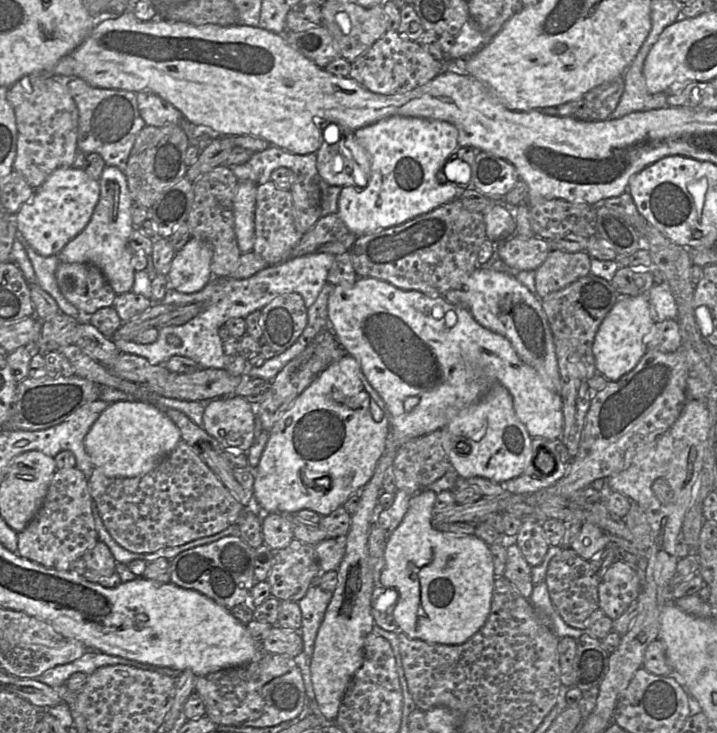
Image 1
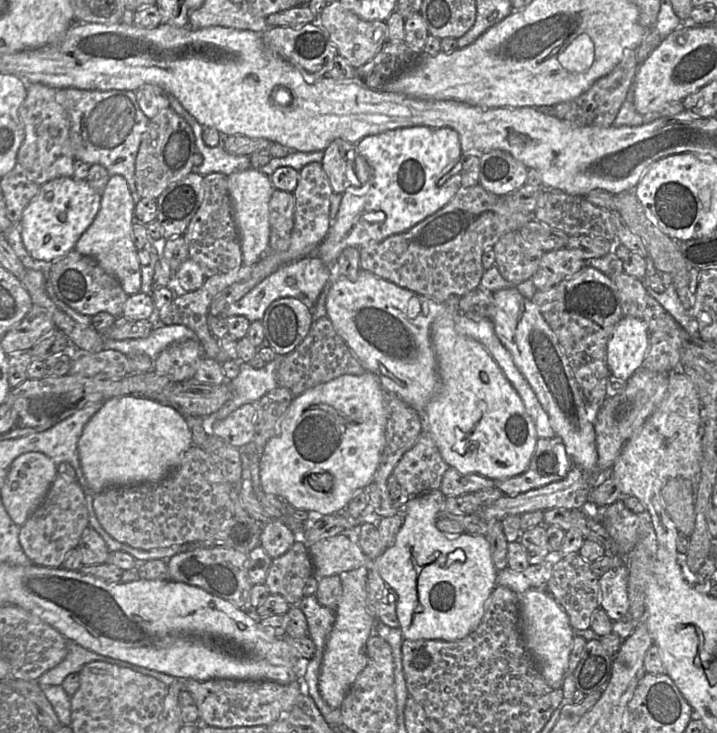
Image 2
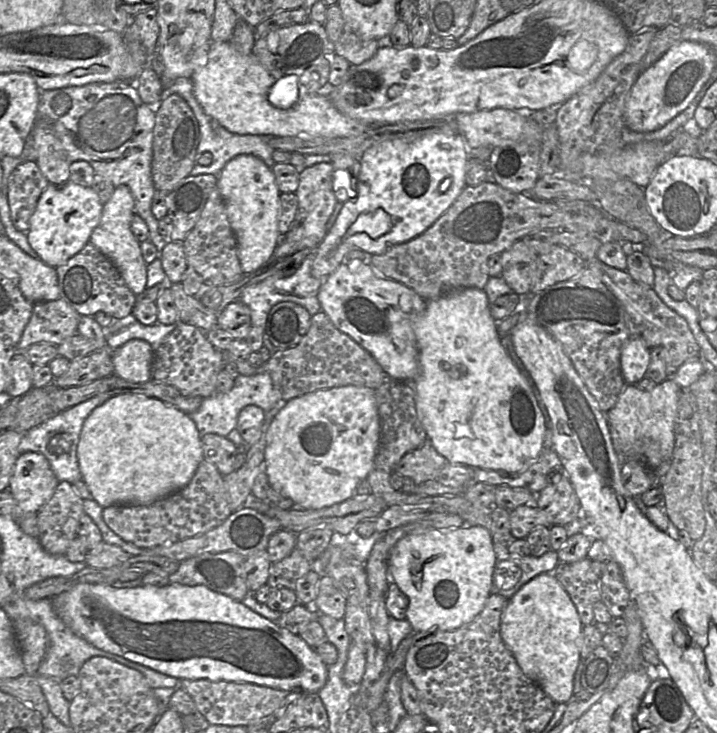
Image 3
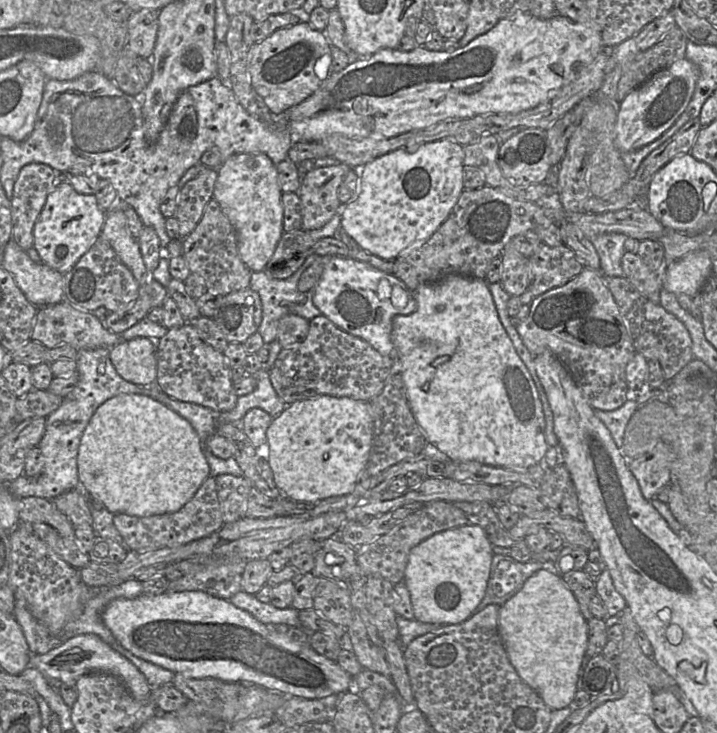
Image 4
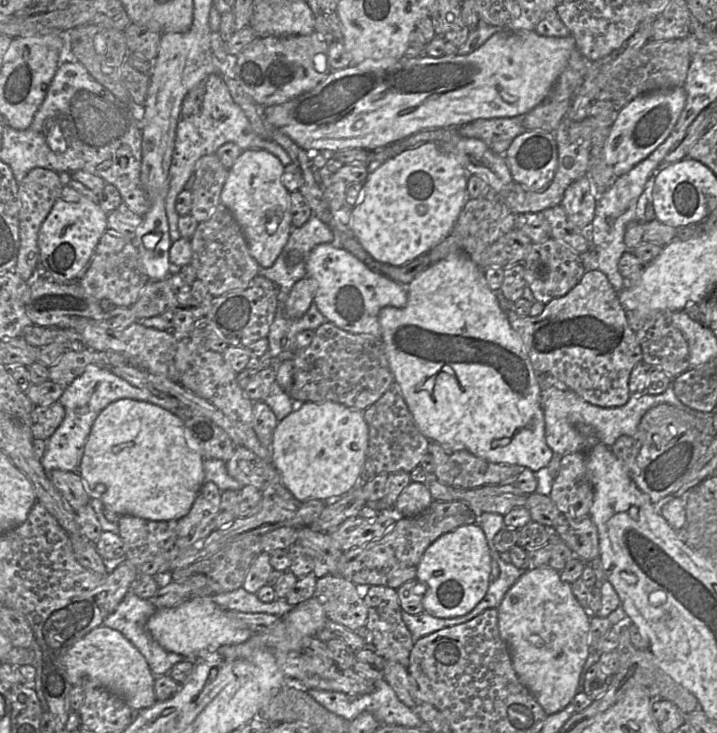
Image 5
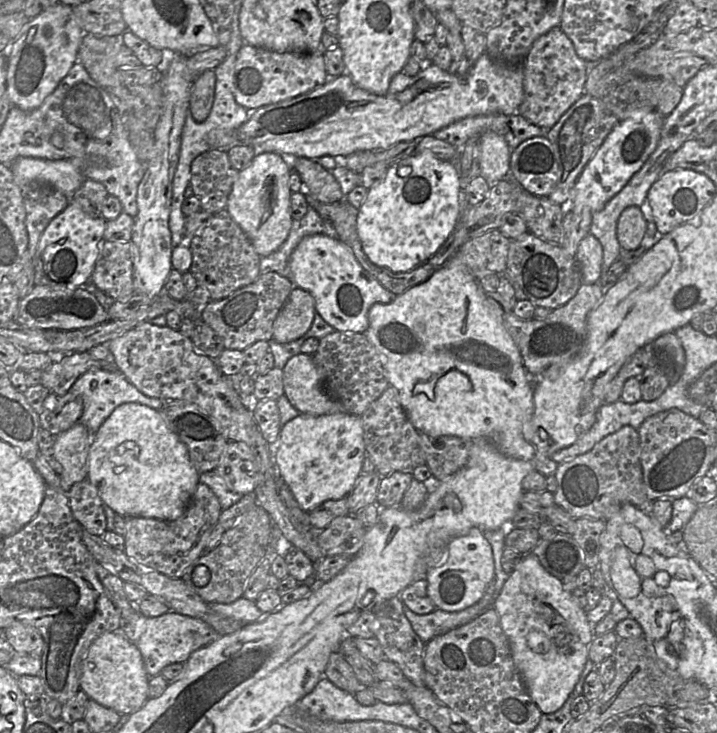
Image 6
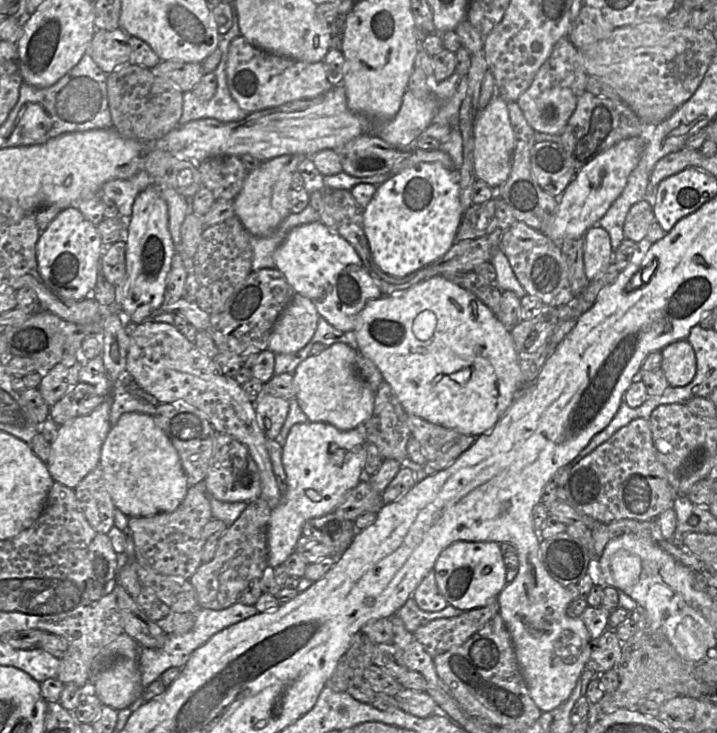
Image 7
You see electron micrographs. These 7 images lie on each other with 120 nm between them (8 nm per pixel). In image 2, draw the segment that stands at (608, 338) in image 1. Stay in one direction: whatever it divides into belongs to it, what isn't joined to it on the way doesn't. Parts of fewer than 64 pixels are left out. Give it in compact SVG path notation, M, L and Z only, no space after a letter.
M622 317L607 343L607 365L611 376L628 381L642 367L649 339L650 332L643 320Z

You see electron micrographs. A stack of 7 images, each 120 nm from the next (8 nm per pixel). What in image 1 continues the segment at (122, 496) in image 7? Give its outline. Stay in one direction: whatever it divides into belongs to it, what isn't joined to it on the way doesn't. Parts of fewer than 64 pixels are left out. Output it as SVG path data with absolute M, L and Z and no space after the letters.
M141 401L111 403L85 436L84 447L94 468L109 478L134 478L153 470L181 440L174 422L156 406Z

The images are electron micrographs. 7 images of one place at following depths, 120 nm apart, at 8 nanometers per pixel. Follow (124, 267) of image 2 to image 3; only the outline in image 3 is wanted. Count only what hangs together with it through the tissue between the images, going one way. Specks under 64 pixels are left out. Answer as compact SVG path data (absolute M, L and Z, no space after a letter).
M115 187L110 199L103 204L100 222L92 231L89 242L115 264L129 289L137 296L146 289L147 264L141 253L141 243L136 240L130 229L133 214L134 199L129 187Z

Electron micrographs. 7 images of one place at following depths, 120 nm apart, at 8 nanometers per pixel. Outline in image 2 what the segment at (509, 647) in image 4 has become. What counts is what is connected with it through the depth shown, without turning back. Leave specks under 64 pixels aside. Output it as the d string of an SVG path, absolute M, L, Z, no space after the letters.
M530 589L520 596L520 620L524 645L546 683L553 689L562 688L574 640L568 614L547 590Z

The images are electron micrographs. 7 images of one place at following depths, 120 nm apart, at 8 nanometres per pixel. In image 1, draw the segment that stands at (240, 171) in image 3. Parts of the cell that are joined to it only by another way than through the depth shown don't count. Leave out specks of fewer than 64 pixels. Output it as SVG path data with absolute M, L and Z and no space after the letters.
M250 180L238 181L234 198L234 229L239 250L251 252L255 243L255 207L257 185Z

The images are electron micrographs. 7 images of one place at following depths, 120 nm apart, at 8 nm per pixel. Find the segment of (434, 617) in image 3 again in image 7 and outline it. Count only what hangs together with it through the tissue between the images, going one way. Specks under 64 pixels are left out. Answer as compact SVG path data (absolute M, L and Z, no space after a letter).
M456 541L446 547L434 565L435 579L447 603L463 611L485 606L506 586L507 568L499 543L493 541Z

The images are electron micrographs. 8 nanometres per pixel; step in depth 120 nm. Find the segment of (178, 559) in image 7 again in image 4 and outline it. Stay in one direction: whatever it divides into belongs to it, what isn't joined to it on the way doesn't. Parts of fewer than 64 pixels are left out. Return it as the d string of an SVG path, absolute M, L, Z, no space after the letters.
M209 475L193 498L177 512L148 517L118 513L113 516L113 524L121 535L127 551L177 547L209 536L224 525L215 477Z

